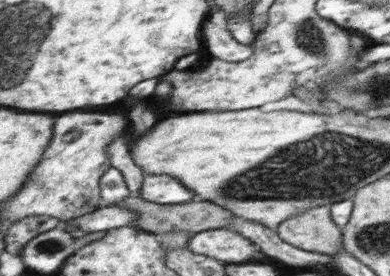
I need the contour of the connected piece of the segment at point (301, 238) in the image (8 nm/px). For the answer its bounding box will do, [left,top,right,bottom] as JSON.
[277,205,341,255]

